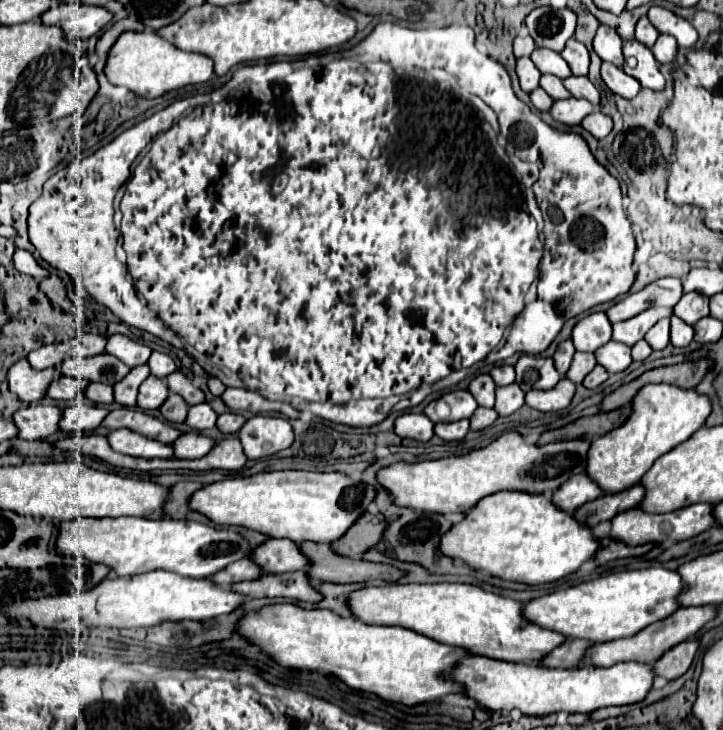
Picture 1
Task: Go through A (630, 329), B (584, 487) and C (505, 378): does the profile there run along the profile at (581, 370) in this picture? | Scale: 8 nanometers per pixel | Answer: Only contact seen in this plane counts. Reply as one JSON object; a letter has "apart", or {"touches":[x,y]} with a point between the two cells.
{"A":"apart","B":"apart","C":"apart"}

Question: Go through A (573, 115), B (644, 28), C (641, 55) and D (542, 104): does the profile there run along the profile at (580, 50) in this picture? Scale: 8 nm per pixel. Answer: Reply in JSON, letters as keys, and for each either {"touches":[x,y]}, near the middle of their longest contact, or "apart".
{"A":"apart","B":"apart","C":"apart","D":"apart"}

